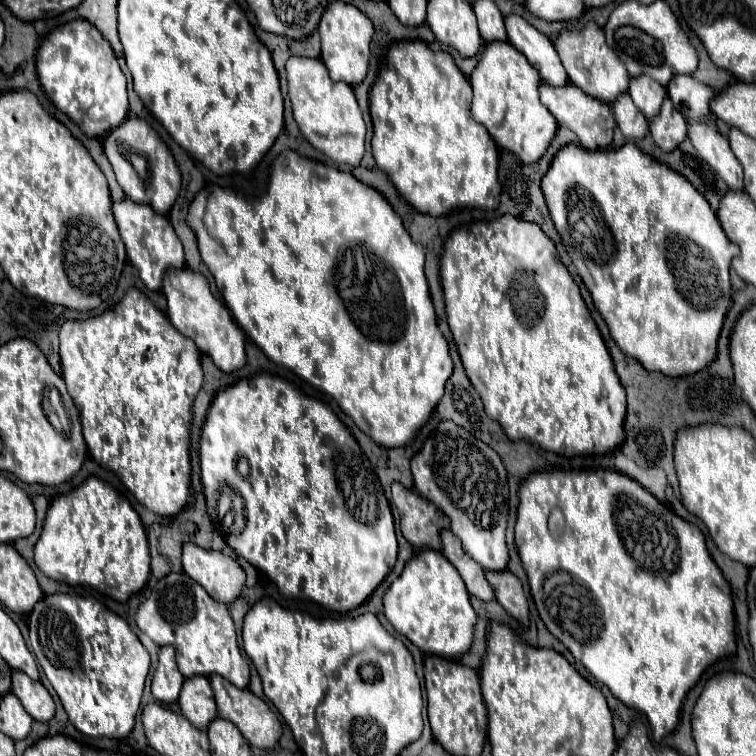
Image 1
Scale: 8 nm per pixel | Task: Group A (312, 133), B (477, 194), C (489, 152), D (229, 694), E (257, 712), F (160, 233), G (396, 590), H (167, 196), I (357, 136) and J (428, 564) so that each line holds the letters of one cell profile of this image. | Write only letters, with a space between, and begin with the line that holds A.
A I
B C
D E
F
G J
H

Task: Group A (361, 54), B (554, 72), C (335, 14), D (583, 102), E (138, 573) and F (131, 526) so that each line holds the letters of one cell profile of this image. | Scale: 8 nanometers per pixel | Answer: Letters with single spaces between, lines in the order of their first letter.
A C
B
D
E F

